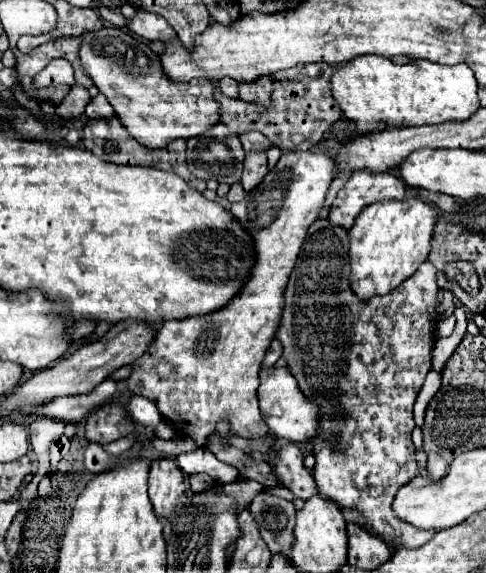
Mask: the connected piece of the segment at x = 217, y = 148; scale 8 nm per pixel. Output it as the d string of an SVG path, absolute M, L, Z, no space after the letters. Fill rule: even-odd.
M215 122L207 128L205 134L187 140L187 166L195 178L203 178L203 180L215 178L217 182L227 182L227 184L239 182L243 172L243 158L245 152L241 148L239 138L233 136L223 122Z

